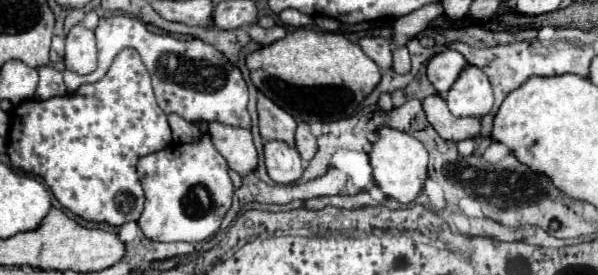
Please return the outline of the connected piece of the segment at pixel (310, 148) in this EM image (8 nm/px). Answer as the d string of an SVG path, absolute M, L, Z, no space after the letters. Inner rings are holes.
M298 123L298 129L296 129L296 149L298 149L298 153L302 155L304 161L310 161L316 155L316 151L318 151L316 137L310 133L310 127L306 123Z

